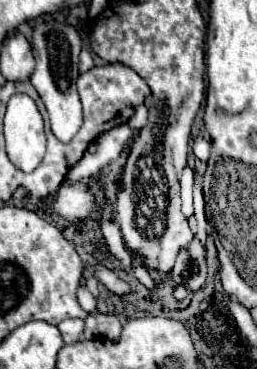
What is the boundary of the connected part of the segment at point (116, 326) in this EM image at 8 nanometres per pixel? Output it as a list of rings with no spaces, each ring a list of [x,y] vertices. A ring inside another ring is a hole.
[[[100,312],[100,314],[96,316],[96,320],[98,320],[98,332],[100,332],[100,336],[102,336],[102,338],[112,340],[112,342],[120,340],[122,324],[120,324],[120,320],[118,320],[116,316],[110,316],[110,314]]]

